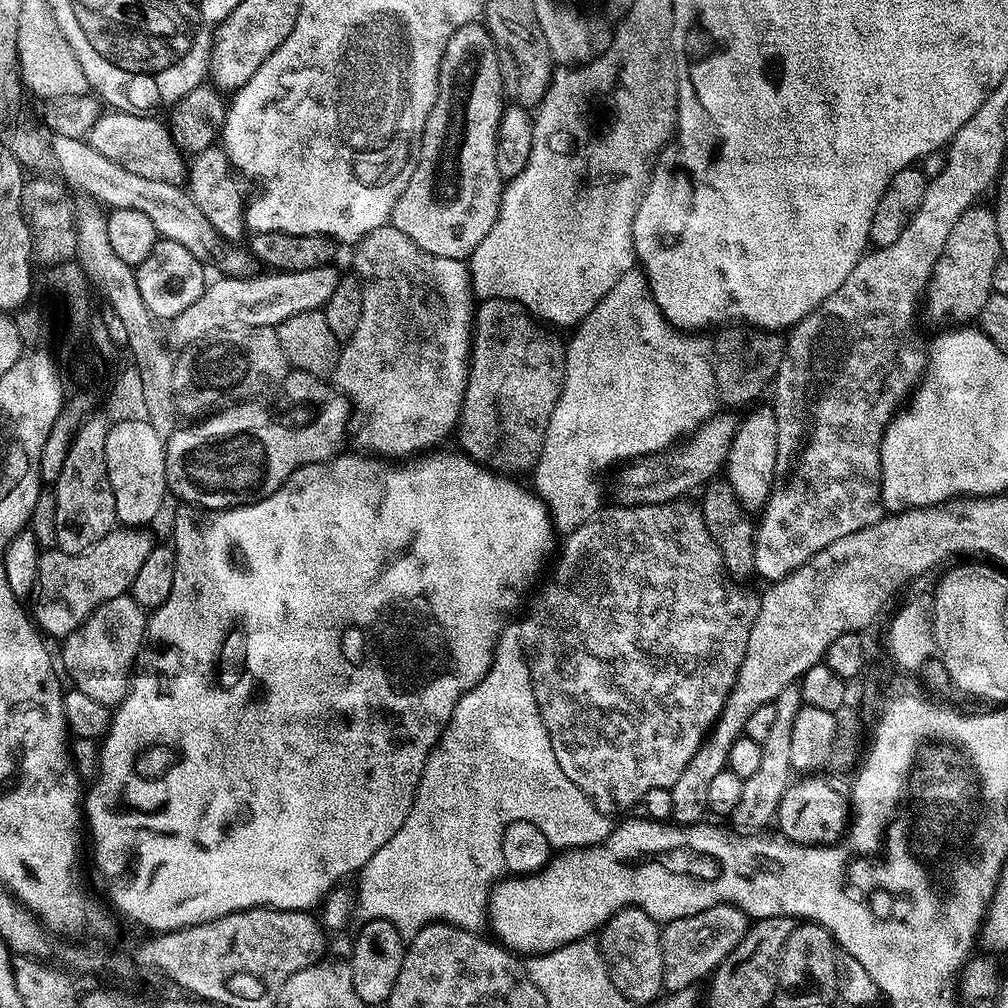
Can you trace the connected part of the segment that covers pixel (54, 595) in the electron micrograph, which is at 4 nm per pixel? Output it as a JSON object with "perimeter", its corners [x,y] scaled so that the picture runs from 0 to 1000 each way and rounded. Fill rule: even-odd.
{"perimeter":[[[112,526],[106,528],[90,546],[66,552],[59,546],[41,547],[36,563],[36,581],[30,592],[30,610],[45,632],[63,633],[76,627],[109,593],[124,590],[133,577],[133,569],[145,558],[145,550],[153,543],[153,536],[143,526]]]}

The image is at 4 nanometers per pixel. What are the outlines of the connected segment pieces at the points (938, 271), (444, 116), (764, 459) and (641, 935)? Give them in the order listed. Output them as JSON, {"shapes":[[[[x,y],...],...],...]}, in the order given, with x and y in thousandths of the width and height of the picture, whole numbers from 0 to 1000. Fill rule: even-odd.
{"shapes":[[[[983,205],[959,206],[946,220],[946,228],[942,228],[942,236],[938,236],[937,251],[925,269],[925,275],[915,295],[916,305],[921,305],[921,313],[929,321],[937,321],[945,317],[945,322],[952,323],[955,317],[967,318],[976,308],[984,294],[983,277],[986,266],[994,257],[992,253],[992,237],[988,212]]],[[[469,22],[450,30],[446,42],[442,42],[440,61],[437,63],[433,105],[421,126],[413,166],[407,181],[403,181],[403,188],[399,188],[389,205],[388,225],[403,232],[418,249],[435,256],[463,259],[496,215],[498,176],[492,164],[492,129],[501,101],[492,52],[479,23]]],[[[747,404],[741,410],[743,413],[739,417],[735,416],[733,418],[720,461],[720,475],[726,483],[727,493],[730,499],[735,500],[738,507],[743,510],[753,509],[758,501],[761,500],[770,477],[770,455],[772,454],[772,419],[770,418],[770,413],[766,410],[765,404],[749,405]]],[[[617,901],[603,912],[593,929],[593,939],[609,978],[632,998],[654,993],[659,984],[656,924],[656,918],[645,907],[632,901]]]]}

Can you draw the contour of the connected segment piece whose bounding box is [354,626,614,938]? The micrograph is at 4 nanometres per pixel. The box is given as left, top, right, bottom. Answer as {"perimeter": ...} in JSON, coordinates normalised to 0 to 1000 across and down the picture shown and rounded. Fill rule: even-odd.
{"perimeter":[[[505,621],[494,633],[492,648],[486,657],[486,665],[482,665],[482,669],[474,677],[474,681],[470,681],[456,693],[454,700],[450,700],[450,708],[446,708],[446,716],[441,720],[440,726],[437,729],[437,735],[429,743],[423,760],[419,764],[417,775],[413,781],[413,791],[407,800],[407,808],[403,808],[403,815],[399,815],[399,819],[393,824],[391,831],[387,831],[387,835],[383,835],[383,839],[379,839],[379,843],[375,843],[375,847],[371,847],[371,851],[367,851],[367,855],[363,855],[361,860],[357,862],[355,866],[357,886],[354,884],[351,889],[352,908],[358,909],[356,912],[361,915],[366,913],[387,915],[387,919],[391,919],[391,923],[395,923],[395,927],[402,931],[413,929],[415,923],[419,923],[424,917],[435,916],[448,917],[451,921],[460,921],[463,925],[475,926],[476,920],[479,922],[482,917],[484,888],[488,886],[489,877],[497,872],[498,866],[501,864],[500,852],[498,851],[498,827],[502,823],[502,819],[515,813],[534,819],[534,823],[538,823],[538,827],[542,827],[545,837],[552,843],[587,841],[591,837],[596,837],[609,820],[608,811],[594,806],[576,788],[573,780],[569,780],[562,772],[562,768],[558,768],[558,760],[554,760],[554,752],[550,752],[546,728],[538,716],[538,708],[534,704],[534,696],[530,692],[526,661],[522,657],[516,624],[512,621]]]}

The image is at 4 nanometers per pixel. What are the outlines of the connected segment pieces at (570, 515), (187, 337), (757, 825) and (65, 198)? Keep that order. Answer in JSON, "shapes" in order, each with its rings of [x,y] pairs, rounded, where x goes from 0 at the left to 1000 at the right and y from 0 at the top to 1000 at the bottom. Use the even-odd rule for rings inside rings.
{"shapes":[[[[627,265],[624,270],[613,278],[611,283],[593,302],[590,308],[580,315],[578,319],[566,330],[567,338],[562,341],[562,356],[560,358],[560,386],[550,403],[550,411],[546,411],[546,419],[542,423],[540,432],[540,443],[534,449],[534,455],[530,461],[532,468],[532,484],[537,496],[544,501],[544,510],[548,514],[551,527],[563,530],[577,522],[582,516],[587,515],[597,503],[595,497],[595,472],[591,468],[599,468],[602,464],[610,465],[620,458],[630,457],[632,454],[647,454],[652,450],[664,447],[672,438],[683,435],[702,417],[705,417],[712,405],[710,392],[710,372],[708,371],[708,341],[701,337],[698,331],[684,331],[674,328],[663,320],[663,316],[655,311],[655,305],[649,300],[647,289],[643,283],[643,277],[639,275],[634,265]]],[[[329,262],[294,270],[259,270],[244,275],[218,274],[203,285],[199,296],[169,319],[172,333],[178,340],[190,340],[215,328],[231,325],[262,327],[292,314],[294,312],[320,307],[337,279],[338,271]]],[[[789,678],[776,685],[768,695],[769,710],[767,723],[763,725],[763,731],[756,738],[756,755],[750,768],[738,774],[735,791],[726,805],[724,815],[733,828],[749,828],[753,826],[761,816],[764,817],[770,811],[770,804],[775,798],[779,784],[786,777],[788,770],[784,760],[785,727],[788,715],[792,710],[792,704],[798,701],[797,684]]],[[[40,173],[37,179],[29,178],[24,184],[22,208],[24,219],[32,233],[32,252],[37,263],[55,264],[68,261],[75,253],[75,215],[77,202],[71,199],[72,191],[59,178]]]]}

